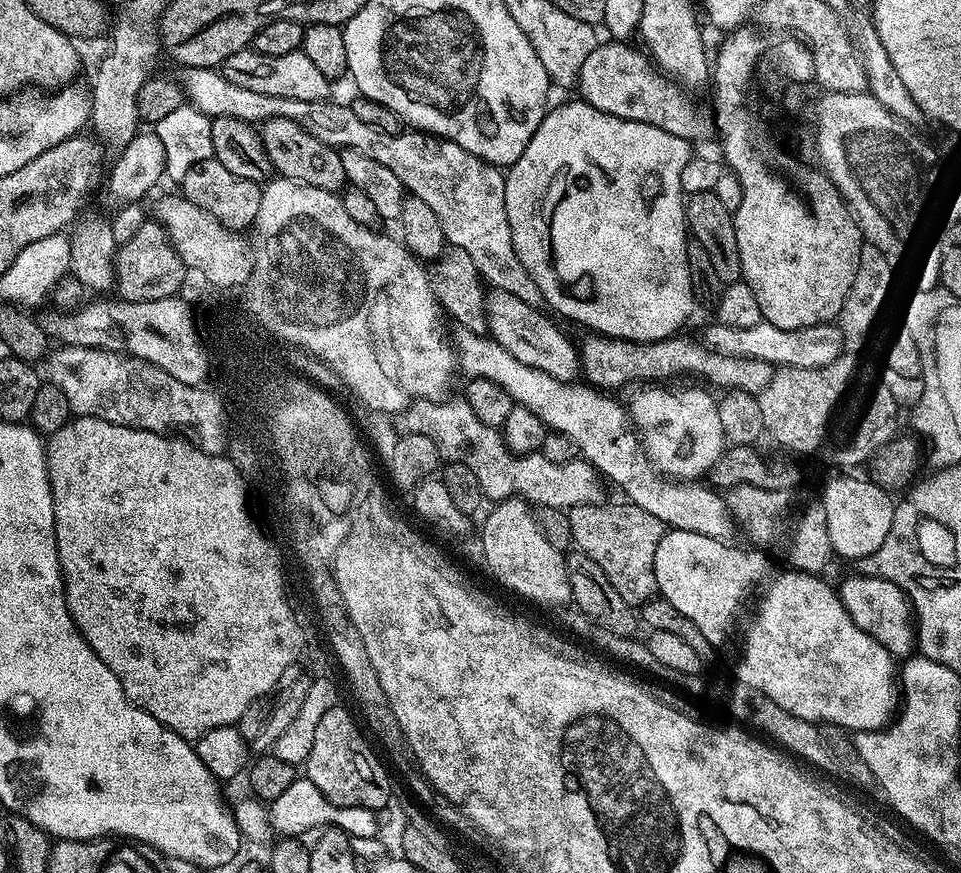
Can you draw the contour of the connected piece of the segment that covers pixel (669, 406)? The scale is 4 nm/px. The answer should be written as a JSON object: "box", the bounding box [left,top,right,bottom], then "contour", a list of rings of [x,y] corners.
{"box":[630,386,726,482],"contour":[[[644,386],[630,404],[630,419],[645,456],[657,473],[677,482],[696,482],[707,477],[718,458],[724,453],[726,441],[722,434],[722,422],[718,418],[717,397],[700,388],[680,388],[675,392],[672,386]]]}

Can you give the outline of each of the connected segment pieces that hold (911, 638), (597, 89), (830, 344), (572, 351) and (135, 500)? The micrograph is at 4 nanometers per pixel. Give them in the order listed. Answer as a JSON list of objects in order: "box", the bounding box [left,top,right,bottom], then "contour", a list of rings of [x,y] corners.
[{"box":[838,574,918,658],"contour":[[[857,574],[838,588],[840,600],[857,626],[866,630],[894,658],[908,658],[917,651],[918,628],[914,623],[914,609],[904,592],[886,578]]]},{"box":[578,42,704,142],"contour":[[[628,42],[597,43],[596,49],[582,62],[582,70],[578,81],[579,99],[586,101],[590,106],[602,110],[606,114],[614,114],[614,118],[626,118],[634,122],[646,122],[650,126],[658,126],[658,130],[666,130],[666,134],[674,134],[678,138],[692,142],[695,136],[704,132],[704,120],[698,109],[692,105],[685,89],[675,79],[669,78],[639,47],[631,48]]]},{"box":[706,322,842,368],"contour":[[[715,322],[709,323],[706,343],[709,348],[727,356],[754,358],[766,362],[769,366],[787,368],[819,368],[833,363],[840,355],[842,336],[831,323],[815,324],[798,330],[782,330],[773,324],[760,323],[749,328],[735,328]]]},{"box":[484,287,580,381],"contour":[[[489,287],[484,293],[487,335],[510,350],[518,362],[526,362],[526,366],[534,366],[559,380],[575,381],[580,369],[577,347],[568,341],[567,334],[555,324],[557,321],[547,311],[540,310],[537,305],[522,302],[522,298],[516,298],[506,290]]]},{"box":[46,416,300,742],"contour":[[[76,416],[69,419],[62,430],[47,437],[46,455],[48,481],[54,502],[58,562],[60,573],[64,576],[64,597],[76,629],[80,631],[90,650],[94,650],[94,654],[98,654],[98,658],[102,658],[102,662],[106,662],[110,670],[114,670],[114,678],[122,682],[122,690],[131,704],[158,718],[162,726],[174,730],[174,734],[182,739],[195,742],[202,738],[202,734],[206,734],[206,730],[227,724],[234,726],[242,718],[242,713],[246,711],[246,706],[250,706],[250,702],[268,696],[271,688],[275,689],[285,679],[284,671],[296,664],[292,656],[300,643],[300,633],[292,623],[281,595],[276,555],[273,555],[272,548],[261,539],[260,533],[256,532],[256,527],[253,527],[252,521],[245,515],[244,495],[236,472],[232,471],[231,464],[219,460],[211,451],[203,452],[191,443],[195,444],[191,439],[181,438],[176,434],[118,426],[114,422],[93,416]]]}]

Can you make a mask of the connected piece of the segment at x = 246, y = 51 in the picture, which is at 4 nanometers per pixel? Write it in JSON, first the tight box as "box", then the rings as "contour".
{"box":[222,46,330,102],"contour":[[[249,46],[230,54],[222,65],[225,78],[245,90],[258,90],[258,94],[274,94],[278,98],[298,98],[298,102],[327,100],[330,81],[306,58],[301,50],[290,54],[262,54]]]}

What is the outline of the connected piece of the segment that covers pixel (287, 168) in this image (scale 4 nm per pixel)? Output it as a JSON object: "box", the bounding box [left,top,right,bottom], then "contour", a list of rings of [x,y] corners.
{"box":[259,118,346,193],"contour":[[[270,118],[259,129],[264,149],[270,154],[273,169],[285,180],[297,180],[300,184],[318,186],[327,192],[339,193],[346,184],[346,170],[342,170],[342,158],[332,145],[314,138],[304,128],[299,128],[290,118]]]}

